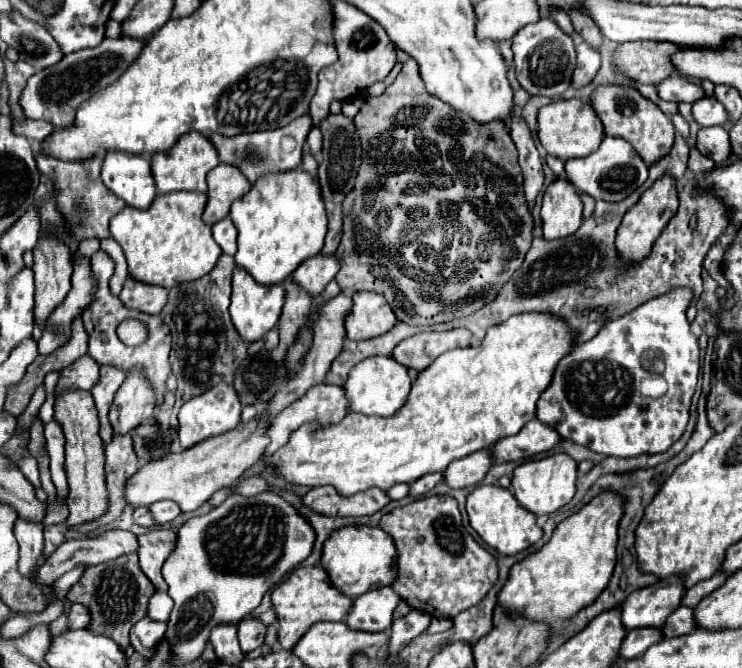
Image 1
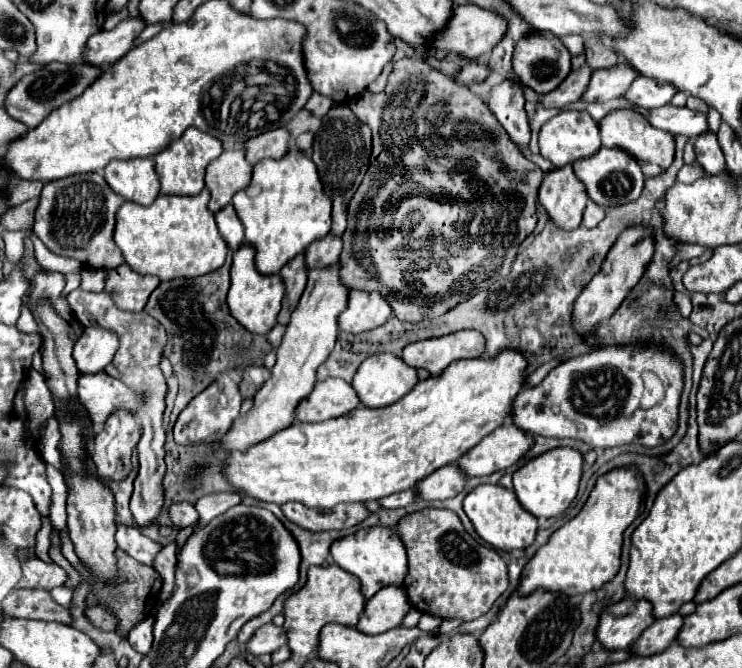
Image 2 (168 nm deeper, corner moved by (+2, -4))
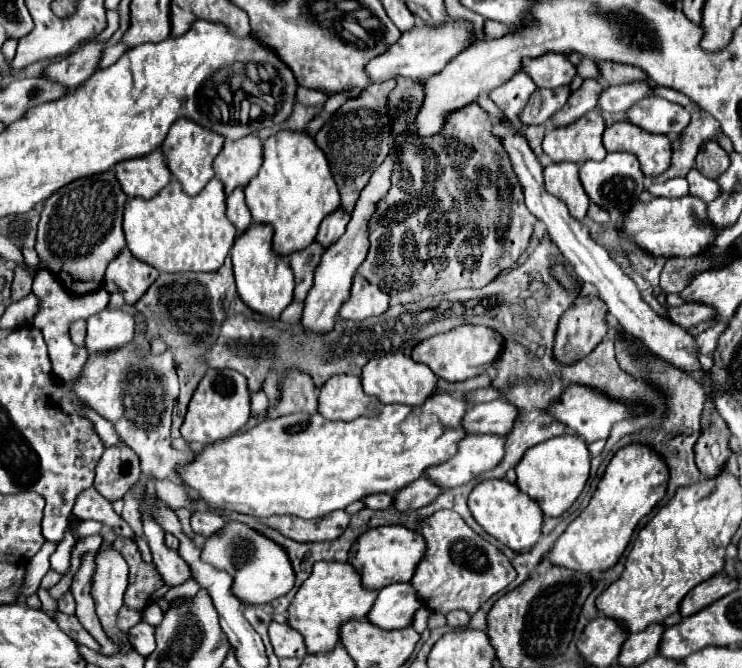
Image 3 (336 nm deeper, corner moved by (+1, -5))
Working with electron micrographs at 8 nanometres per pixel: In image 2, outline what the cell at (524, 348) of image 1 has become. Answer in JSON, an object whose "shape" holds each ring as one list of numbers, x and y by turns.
{"shape":[[504,349,490,359,478,357,454,361,444,373,418,381,408,395,390,407,368,409,360,405,348,415,320,423,292,423,288,429,278,431,272,439,250,447,246,453,230,453,226,459,226,477,244,495,260,501,278,505,300,501,318,509,332,509,338,503,364,503,412,489,436,469,456,463,464,453,512,417,512,401,526,387,526,369,528,359,516,349]]}

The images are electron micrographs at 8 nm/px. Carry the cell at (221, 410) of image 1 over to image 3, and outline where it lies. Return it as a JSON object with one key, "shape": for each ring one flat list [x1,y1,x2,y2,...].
{"shape":[[209,370,201,378,189,402,187,416,181,426,181,436,187,442,211,444,221,438,237,434,247,424,249,416,251,416,251,394,247,388,247,378,235,370]]}

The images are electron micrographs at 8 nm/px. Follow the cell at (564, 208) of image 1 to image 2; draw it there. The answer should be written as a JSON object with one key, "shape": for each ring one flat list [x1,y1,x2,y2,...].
{"shape":[[572,165,546,173,540,187,540,205,550,215,552,223,564,231,572,231,582,221,588,195,576,179]]}

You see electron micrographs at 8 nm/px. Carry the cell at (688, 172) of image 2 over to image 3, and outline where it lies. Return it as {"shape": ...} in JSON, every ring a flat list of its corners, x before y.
{"shape":[[673,178,663,184,653,184,647,188,651,196,661,196,661,198,681,198,687,196,687,180,685,178]]}

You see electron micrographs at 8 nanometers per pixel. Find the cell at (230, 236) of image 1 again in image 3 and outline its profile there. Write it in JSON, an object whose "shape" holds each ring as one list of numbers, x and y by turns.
{"shape":[[237,186,227,198,227,216,229,216,229,220,235,224,235,228,239,232,245,232,249,228,249,224,253,222,251,212,249,212,249,208,245,204,243,190,245,190,245,186]]}

